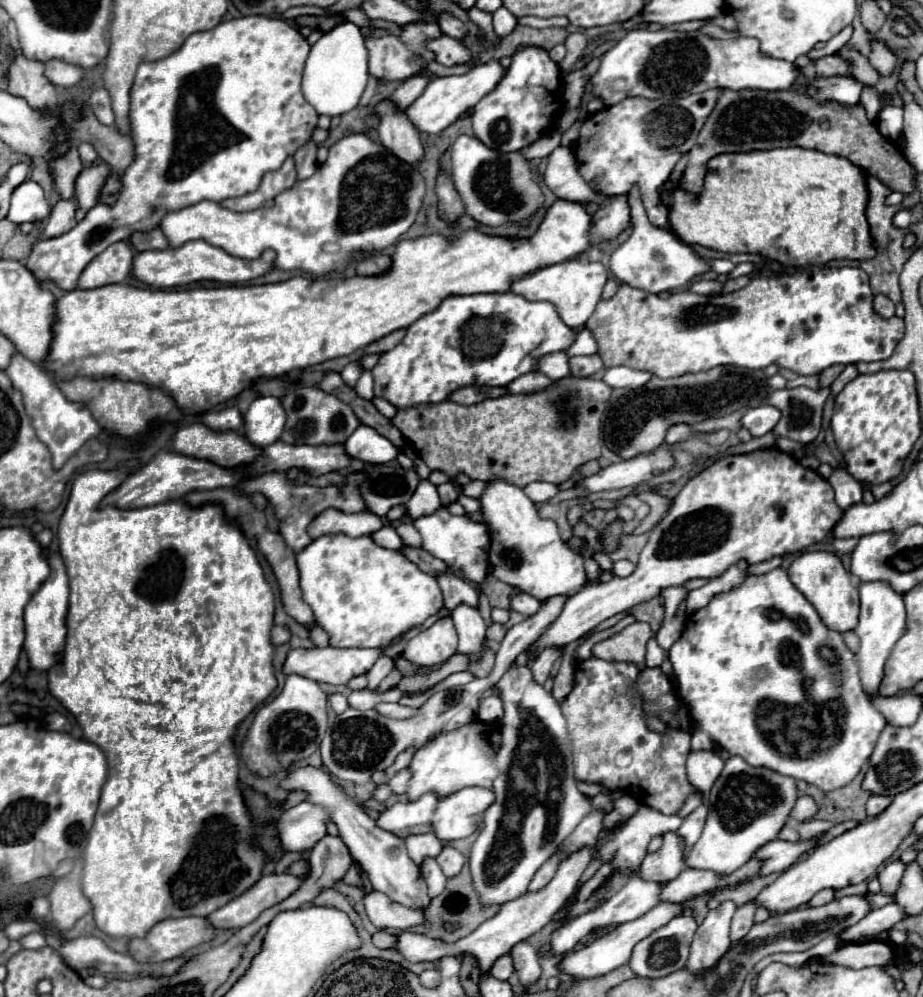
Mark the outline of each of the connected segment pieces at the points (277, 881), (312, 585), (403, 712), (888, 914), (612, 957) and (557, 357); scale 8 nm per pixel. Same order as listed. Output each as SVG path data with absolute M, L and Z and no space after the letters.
M268 874L262 876L246 894L234 898L226 906L218 908L208 916L208 920L224 930L238 930L254 922L266 908L286 900L304 882L304 876L294 874Z
M328 534L316 538L298 556L300 586L306 604L314 610L316 624L322 626L330 636L330 646L334 648L376 648L400 638L414 626L420 626L428 616L436 614L442 604L442 590L438 580L424 574L416 564L412 564L402 552L386 550L378 546L370 536L350 538L346 534Z
M386 702L376 704L376 710L388 718L408 718L410 714L416 714L416 710L412 710L412 708L406 708L400 704L386 704Z
M892 902L886 904L882 908L872 910L866 918L862 918L858 924L846 928L844 932L840 932L840 942L858 942L862 938L876 938L880 932L888 932L896 922L900 922L904 918L902 908Z
M660 902L658 906L654 906L650 912L646 912L644 916L632 920L632 922L626 922L622 926L616 926L612 930L608 930L604 936L596 938L592 944L584 946L584 948L578 948L570 954L566 954L560 962L560 970L574 976L576 980L584 980L584 978L596 978L596 976L604 976L612 970L616 970L618 966L624 966L628 964L630 960L630 954L632 954L632 948L644 940L646 936L650 936L654 930L666 926L672 918L680 916L684 912L684 904L674 904L674 902Z
M550 354L550 358L542 358L542 366L538 366L538 368L548 378L562 380L562 378L566 378L566 376L572 374L568 360L570 360L568 354Z

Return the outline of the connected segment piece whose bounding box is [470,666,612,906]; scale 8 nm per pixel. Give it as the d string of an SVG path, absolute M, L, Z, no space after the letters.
M512 666L496 684L500 698L504 702L504 720L502 720L502 746L496 756L496 766L500 770L494 780L494 804L486 808L482 816L482 830L470 852L470 872L474 882L474 892L482 906L504 904L508 900L520 898L528 892L528 884L534 878L536 870L556 852L560 842L574 832L578 822L594 808L610 812L612 800L606 794L588 798L578 792L574 782L572 768L572 750L566 730L566 720L560 712L560 704L532 680L530 668Z

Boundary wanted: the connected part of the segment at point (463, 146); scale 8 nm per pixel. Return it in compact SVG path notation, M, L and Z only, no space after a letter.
M458 136L452 146L452 180L466 212L486 226L530 218L544 202L538 184L530 176L530 166L520 152L498 154L474 136Z

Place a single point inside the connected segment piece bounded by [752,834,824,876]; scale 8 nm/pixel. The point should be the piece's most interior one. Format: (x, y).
(776, 856)

